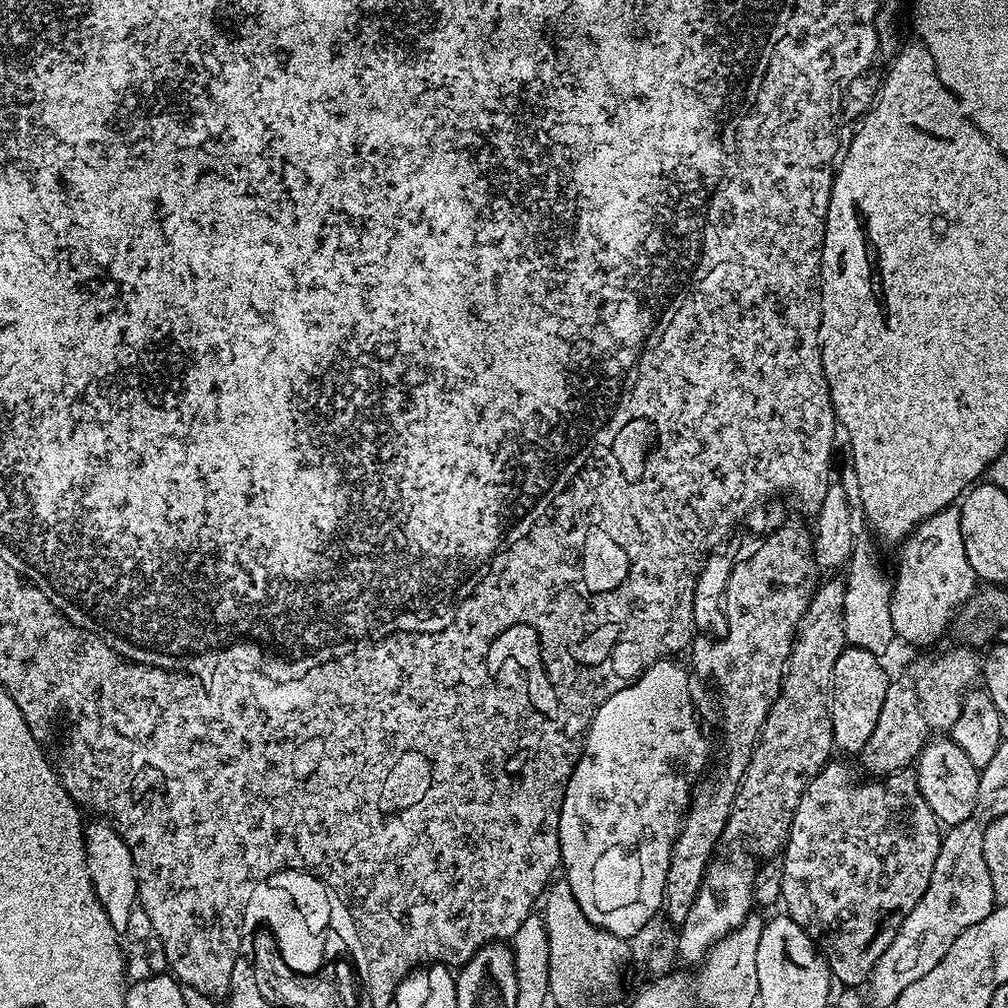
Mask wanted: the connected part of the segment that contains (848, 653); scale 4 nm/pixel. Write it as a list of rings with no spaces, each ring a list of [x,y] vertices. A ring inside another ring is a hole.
[[[846,646],[834,662],[834,682],[832,683],[832,742],[837,749],[858,754],[874,726],[878,726],[878,716],[882,714],[882,704],[886,702],[886,690],[890,675],[880,665],[881,657],[870,650]]]

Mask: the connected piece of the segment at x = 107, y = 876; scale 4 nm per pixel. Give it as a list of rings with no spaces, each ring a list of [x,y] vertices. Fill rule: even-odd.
[[[95,819],[84,824],[86,866],[90,870],[90,878],[98,902],[102,902],[102,910],[106,910],[106,918],[110,918],[110,926],[114,926],[118,934],[124,934],[128,923],[132,920],[132,911],[137,911],[138,908],[134,858],[115,827],[107,819]]]

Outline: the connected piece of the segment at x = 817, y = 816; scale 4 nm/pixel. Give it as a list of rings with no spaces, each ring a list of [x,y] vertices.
[[[833,759],[825,764],[823,770],[808,783],[802,798],[798,802],[798,810],[794,810],[794,822],[790,826],[788,842],[782,849],[784,865],[780,868],[780,896],[784,899],[783,911],[791,920],[798,922],[798,926],[802,926],[802,930],[806,930],[806,934],[811,940],[816,941],[816,946],[820,949],[820,955],[827,960],[828,968],[833,977],[839,983],[841,980],[841,985],[860,986],[869,979],[872,968],[882,954],[886,952],[886,948],[894,942],[895,935],[899,930],[898,917],[904,917],[914,909],[915,904],[926,892],[931,876],[930,862],[935,862],[932,857],[934,850],[930,850],[930,848],[940,846],[942,837],[934,836],[934,826],[942,825],[937,820],[934,810],[930,810],[926,798],[922,798],[922,790],[916,784],[915,775],[903,771],[883,778],[868,778],[865,779],[866,782],[863,784],[862,781],[856,780],[850,765],[835,760]]]

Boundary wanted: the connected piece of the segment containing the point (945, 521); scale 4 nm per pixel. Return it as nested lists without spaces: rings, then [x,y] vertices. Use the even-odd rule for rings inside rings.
[[[944,508],[923,520],[900,546],[898,572],[892,584],[891,616],[895,635],[912,644],[934,641],[950,616],[972,596],[978,579],[964,548],[960,508]]]

